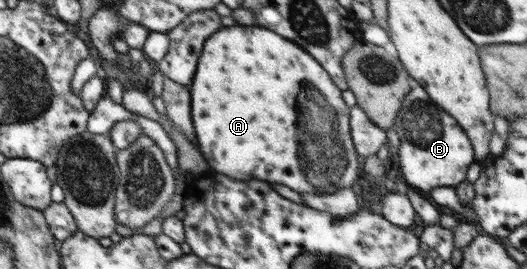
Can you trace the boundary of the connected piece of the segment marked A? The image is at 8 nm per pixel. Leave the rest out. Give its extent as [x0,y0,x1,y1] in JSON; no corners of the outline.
[190,25,364,193]

